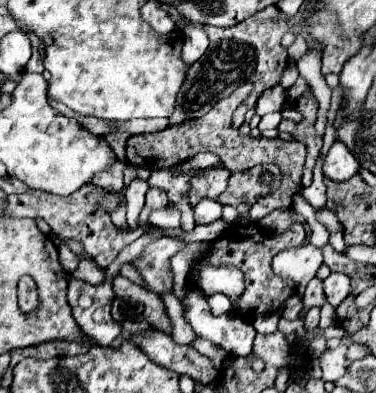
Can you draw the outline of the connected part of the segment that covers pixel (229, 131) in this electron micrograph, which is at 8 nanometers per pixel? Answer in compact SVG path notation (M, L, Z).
M244 84L236 88L228 98L220 100L206 116L182 122L178 126L166 128L156 134L138 134L130 136L126 142L126 160L132 166L138 168L172 168L176 164L182 164L186 158L196 156L198 152L212 152L220 158L220 162L230 170L230 172L246 172L254 168L256 164L276 164L282 172L282 182L280 186L270 192L268 196L258 198L258 202L244 214L250 222L260 222L264 216L268 216L274 210L286 210L292 206L292 196L302 188L300 178L302 178L302 166L306 158L306 146L302 146L296 140L280 140L280 138L254 138L254 136L242 136L238 130L232 128L232 112L236 110L252 92L252 84Z

